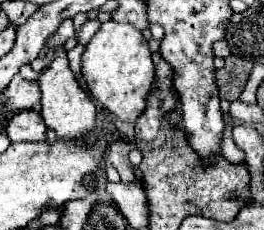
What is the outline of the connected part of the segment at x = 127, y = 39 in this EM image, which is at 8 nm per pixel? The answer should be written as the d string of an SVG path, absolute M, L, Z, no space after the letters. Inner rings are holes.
M102 23L100 31L92 37L82 55L82 79L92 97L96 97L120 121L136 123L136 119L144 111L146 95L150 93L154 83L152 53L142 31L138 31L130 23Z

